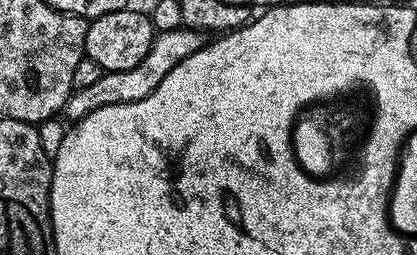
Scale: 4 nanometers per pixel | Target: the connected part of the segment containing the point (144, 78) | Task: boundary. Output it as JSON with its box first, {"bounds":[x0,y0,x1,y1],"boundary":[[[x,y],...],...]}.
{"bounds":[64,27,206,123],"boundary":[[[182,27],[175,31],[157,33],[151,43],[151,51],[147,51],[147,55],[143,55],[143,60],[135,63],[135,67],[130,67],[128,71],[102,72],[99,83],[94,83],[92,87],[74,89],[65,104],[64,116],[69,116],[70,122],[76,123],[91,115],[91,111],[99,111],[99,107],[104,105],[135,103],[139,99],[147,99],[147,95],[151,95],[151,91],[155,91],[155,87],[159,87],[159,83],[163,83],[163,79],[167,79],[167,75],[171,75],[171,71],[179,67],[183,59],[187,59],[187,55],[195,55],[195,51],[199,51],[206,43],[206,34],[199,29]]]}

